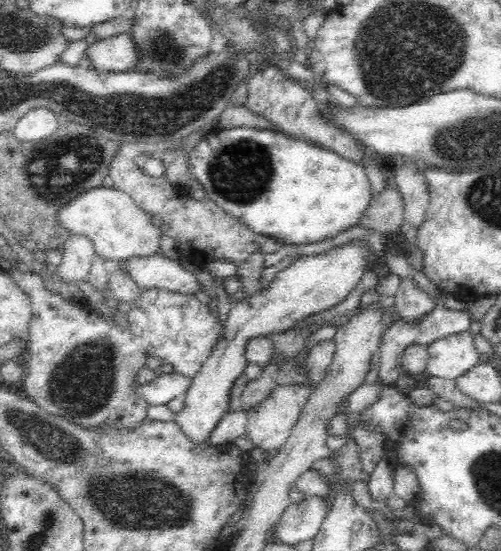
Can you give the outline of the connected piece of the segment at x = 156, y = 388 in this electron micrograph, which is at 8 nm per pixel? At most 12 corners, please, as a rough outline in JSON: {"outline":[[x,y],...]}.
{"outline":[[162,373],[137,392],[149,405],[163,405],[183,396],[192,377]]}

